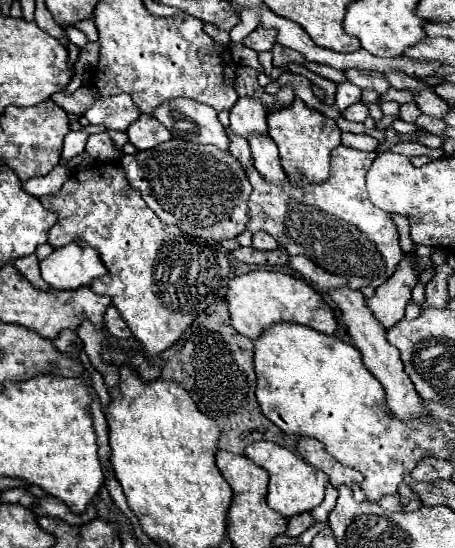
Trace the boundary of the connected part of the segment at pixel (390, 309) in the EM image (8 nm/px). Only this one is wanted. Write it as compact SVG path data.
M406 254L400 268L392 274L392 278L378 286L374 296L366 300L370 312L386 330L404 318L404 308L410 302L410 292L418 282L412 262L412 254Z

